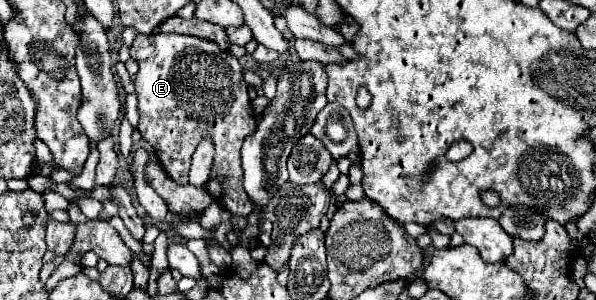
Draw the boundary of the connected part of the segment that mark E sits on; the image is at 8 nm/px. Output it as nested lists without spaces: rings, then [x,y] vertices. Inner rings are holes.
[[[165,33],[137,35],[131,45],[131,57],[139,63],[135,75],[141,115],[137,129],[153,145],[167,175],[175,183],[187,185],[191,155],[199,141],[211,135],[215,141],[215,161],[206,183],[207,191],[233,215],[247,217],[251,213],[251,201],[243,189],[241,145],[255,131],[257,121],[239,61],[215,43]]]

